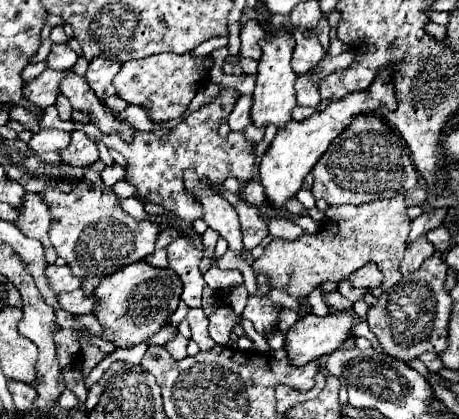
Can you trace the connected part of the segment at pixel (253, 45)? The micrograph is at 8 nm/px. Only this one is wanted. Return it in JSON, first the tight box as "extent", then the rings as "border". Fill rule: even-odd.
{"extent":[241,20,265,60],"border":[[[249,20],[241,28],[241,56],[249,56],[253,60],[261,58],[261,46],[259,40],[265,38],[265,30],[259,26],[257,20]]]}

